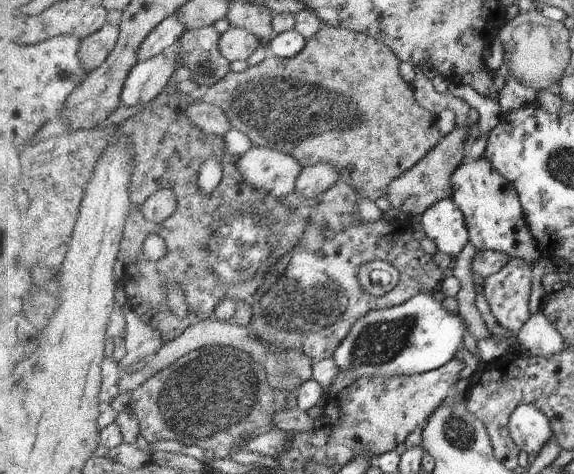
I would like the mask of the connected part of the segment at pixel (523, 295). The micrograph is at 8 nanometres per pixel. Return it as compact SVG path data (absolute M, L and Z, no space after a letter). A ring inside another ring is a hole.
M509 255L509 262L496 272L495 274L488 275L485 279L479 280L480 291L484 295L493 316L497 322L507 328L509 332L516 334L521 330L521 326L529 320L529 294L532 289L532 276L531 272L533 265L517 256Z

